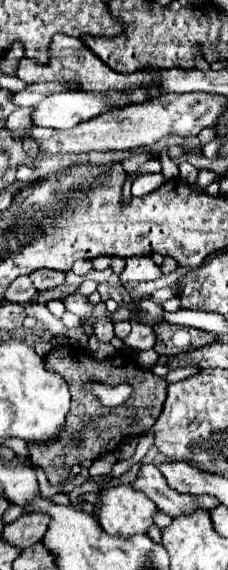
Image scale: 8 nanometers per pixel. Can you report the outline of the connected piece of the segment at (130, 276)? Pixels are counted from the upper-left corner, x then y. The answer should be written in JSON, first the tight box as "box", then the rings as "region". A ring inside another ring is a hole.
{"box":[120,257,162,283],"region":[[[128,257],[126,269],[120,275],[122,283],[134,283],[134,281],[152,281],[162,275],[160,267],[152,261],[152,257]]]}

